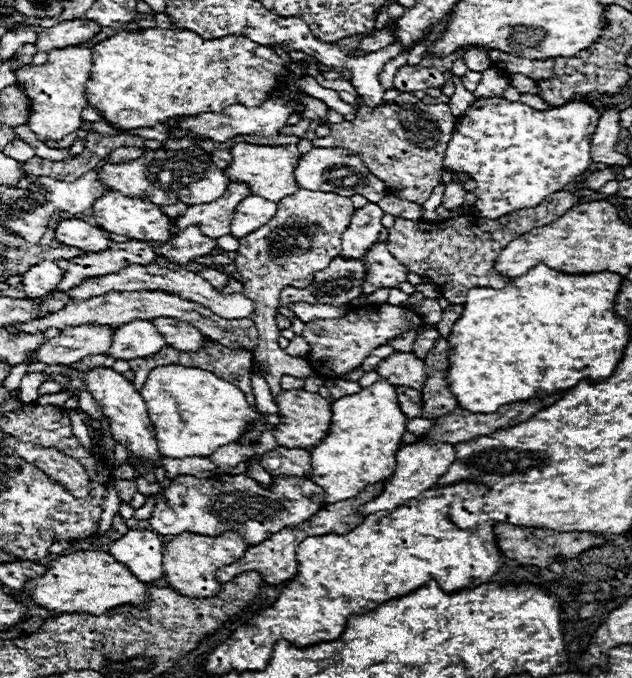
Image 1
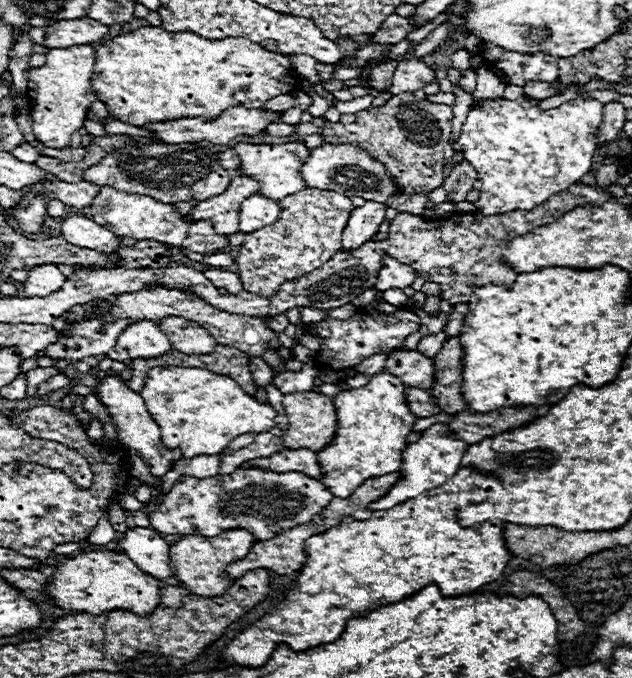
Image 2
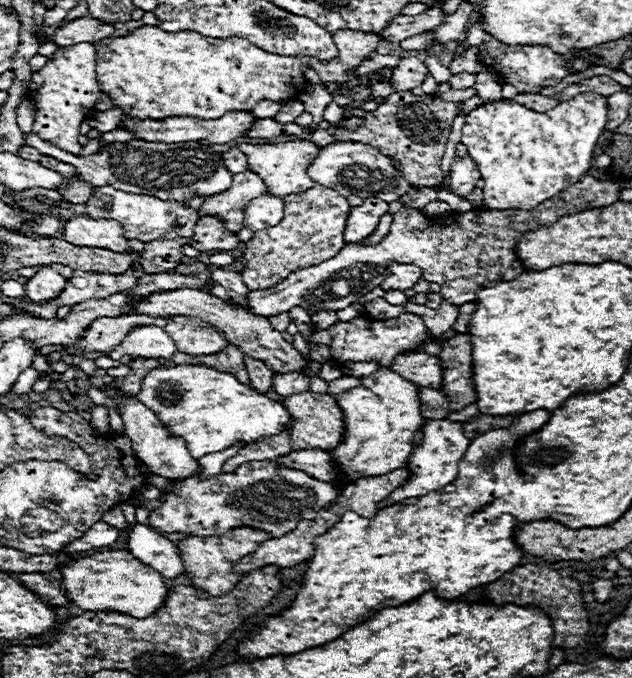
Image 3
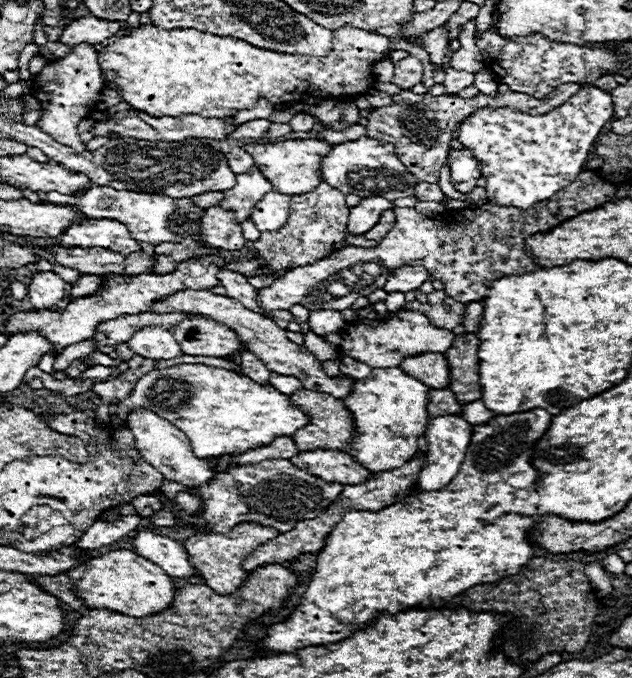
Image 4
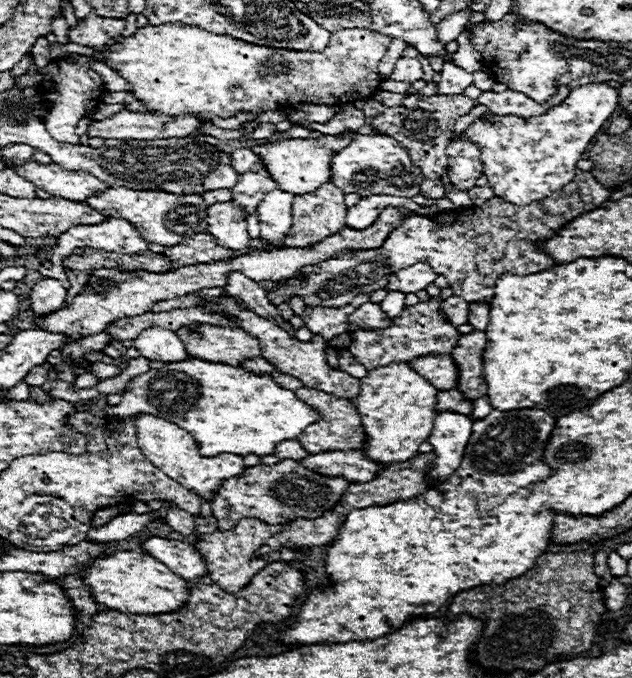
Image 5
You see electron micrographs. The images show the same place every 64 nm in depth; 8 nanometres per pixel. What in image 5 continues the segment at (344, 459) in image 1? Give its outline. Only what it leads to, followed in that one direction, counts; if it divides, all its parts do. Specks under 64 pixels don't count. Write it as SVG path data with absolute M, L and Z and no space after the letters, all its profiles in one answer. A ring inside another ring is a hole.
M406 362L370 370L368 376L360 380L358 398L352 400L366 432L366 444L362 446L364 454L380 464L400 464L414 458L418 446L430 436L434 418L438 416L434 410L436 394L438 390L410 370Z

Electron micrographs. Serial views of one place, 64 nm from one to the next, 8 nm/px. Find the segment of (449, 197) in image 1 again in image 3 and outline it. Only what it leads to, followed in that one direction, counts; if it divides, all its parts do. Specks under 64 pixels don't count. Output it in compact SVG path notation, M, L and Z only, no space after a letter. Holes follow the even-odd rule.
M462 156L456 158L456 162L452 164L446 184L450 192L460 198L466 198L476 188L476 180L480 180L480 172L474 170L474 160L470 160L470 156Z

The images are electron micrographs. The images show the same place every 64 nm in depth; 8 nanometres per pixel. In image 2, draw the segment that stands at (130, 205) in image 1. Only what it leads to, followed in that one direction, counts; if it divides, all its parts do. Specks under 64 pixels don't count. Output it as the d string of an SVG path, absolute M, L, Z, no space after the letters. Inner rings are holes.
M104 186L94 198L90 204L90 216L94 222L108 226L118 236L128 236L134 240L156 240L174 246L182 244L190 228L190 222L184 222L184 214L178 214L172 204L162 204L150 196L140 194L122 194L110 186Z

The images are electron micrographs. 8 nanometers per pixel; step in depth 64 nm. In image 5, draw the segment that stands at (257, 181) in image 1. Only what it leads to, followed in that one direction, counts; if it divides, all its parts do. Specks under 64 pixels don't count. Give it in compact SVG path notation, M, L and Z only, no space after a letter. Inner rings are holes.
M320 136L320 138L296 138L296 140L280 140L274 144L264 144L264 146L254 146L252 152L260 158L260 162L266 166L268 174L278 182L278 188L290 194L308 194L316 190L320 184L330 180L330 158L346 142L350 142L352 136L336 138L336 136Z

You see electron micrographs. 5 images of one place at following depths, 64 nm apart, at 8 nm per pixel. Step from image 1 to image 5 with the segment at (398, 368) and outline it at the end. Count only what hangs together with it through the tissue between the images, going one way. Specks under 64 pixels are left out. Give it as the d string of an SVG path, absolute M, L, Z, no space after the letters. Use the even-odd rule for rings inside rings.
M430 354L430 356L420 356L412 358L410 368L422 374L434 388L438 390L450 390L456 388L456 364L448 354Z

